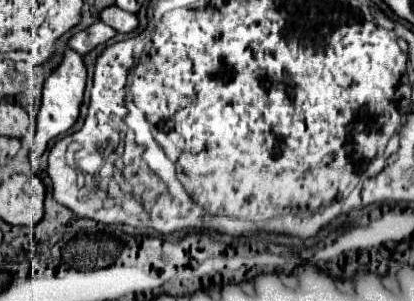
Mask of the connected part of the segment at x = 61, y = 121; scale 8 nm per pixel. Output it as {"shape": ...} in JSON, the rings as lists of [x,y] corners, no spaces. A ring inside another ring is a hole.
{"shape":[[[66,51],[60,67],[46,79],[46,85],[44,85],[42,109],[40,109],[40,115],[38,115],[38,131],[36,131],[36,137],[34,137],[32,151],[30,151],[30,161],[32,161],[34,167],[38,167],[38,161],[40,161],[42,153],[46,151],[48,143],[54,137],[66,133],[78,121],[80,107],[82,107],[82,101],[84,101],[84,87],[86,87],[84,61],[76,51]]]}

